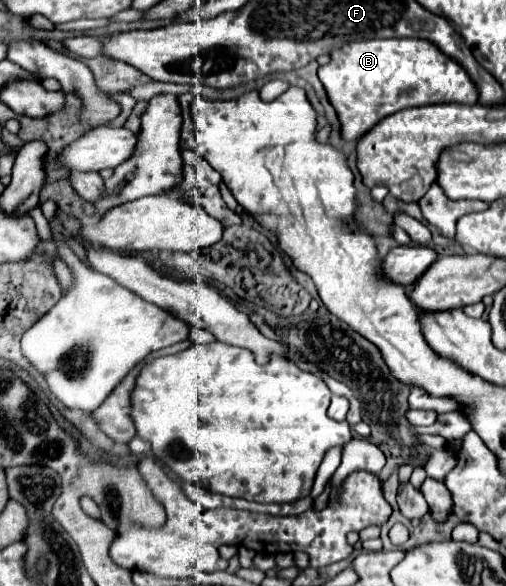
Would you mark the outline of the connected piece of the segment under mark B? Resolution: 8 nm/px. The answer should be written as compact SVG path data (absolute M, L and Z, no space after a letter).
M369 39L347 43L331 51L331 61L319 67L319 79L329 103L337 111L345 141L357 141L377 121L401 109L437 103L477 103L477 89L465 69L423 39Z

